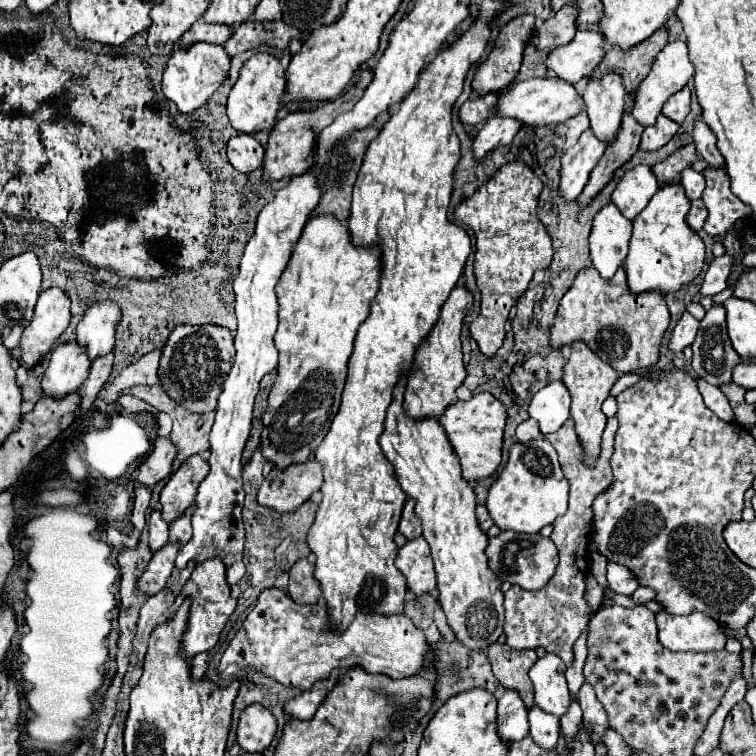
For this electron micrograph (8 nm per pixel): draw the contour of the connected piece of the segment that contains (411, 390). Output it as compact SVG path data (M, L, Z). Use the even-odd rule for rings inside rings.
M455 285L451 295L447 297L445 305L441 307L441 315L429 335L417 345L415 357L413 357L413 371L407 381L405 391L405 411L413 415L415 419L421 417L441 417L445 407L457 401L455 389L463 383L467 377L465 365L463 365L463 353L461 353L461 325L467 317L469 309L473 307L473 293L465 285Z

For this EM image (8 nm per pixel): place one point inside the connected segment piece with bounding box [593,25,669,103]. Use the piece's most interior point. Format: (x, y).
(633, 65)

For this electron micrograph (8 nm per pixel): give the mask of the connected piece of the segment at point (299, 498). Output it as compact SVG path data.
M315 457L305 463L291 463L285 469L273 467L265 475L257 493L257 501L277 511L293 511L315 491L323 481L323 465Z

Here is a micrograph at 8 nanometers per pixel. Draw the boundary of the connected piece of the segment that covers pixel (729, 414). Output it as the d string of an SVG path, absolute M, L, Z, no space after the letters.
M695 377L695 381L697 381L699 393L703 395L705 405L707 405L719 419L725 419L727 422L734 422L734 412L731 409L729 401L727 401L727 397L723 395L723 391L721 391L719 387L707 383L707 381L701 379L701 377Z

